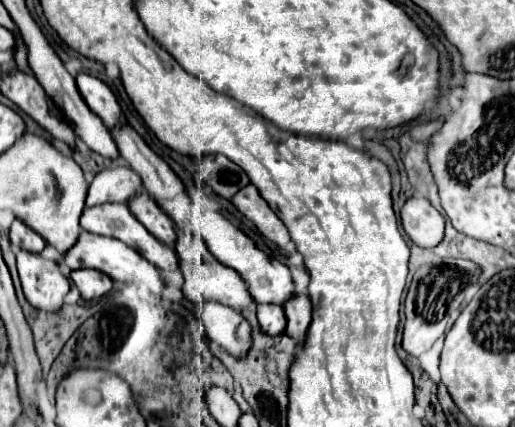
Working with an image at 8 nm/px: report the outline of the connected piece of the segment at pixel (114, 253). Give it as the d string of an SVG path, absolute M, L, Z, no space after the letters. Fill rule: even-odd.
M82 232L76 246L72 246L72 250L68 250L68 254L64 256L64 264L70 270L80 270L80 268L100 270L100 272L108 274L114 282L136 282L136 280L146 282L146 286L150 288L150 292L154 296L162 296L162 290L164 290L164 280L162 280L158 268L152 266L146 258L142 258L136 250L132 250L130 246L126 246L124 242L114 240L114 238Z

